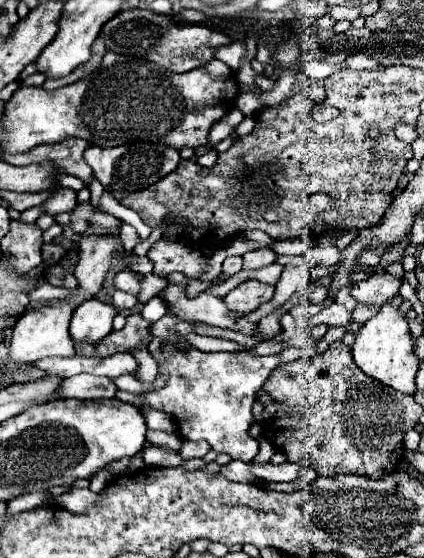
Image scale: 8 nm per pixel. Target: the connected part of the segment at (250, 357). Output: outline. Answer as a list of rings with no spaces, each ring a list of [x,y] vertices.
[[[164,344],[162,350],[164,374],[168,378],[166,386],[140,395],[118,391],[116,398],[138,407],[150,404],[154,410],[166,412],[174,418],[176,430],[184,440],[206,440],[216,452],[224,452],[232,460],[246,462],[258,454],[258,440],[250,436],[250,426],[254,424],[252,404],[258,388],[264,386],[270,372],[280,364],[310,356],[304,348],[286,348],[272,356],[258,356],[250,350],[208,354],[192,346],[180,350],[178,346]]]

